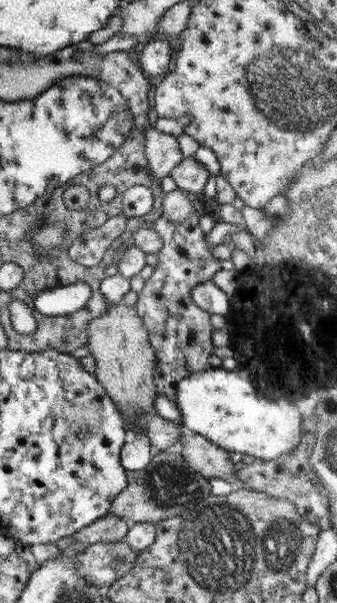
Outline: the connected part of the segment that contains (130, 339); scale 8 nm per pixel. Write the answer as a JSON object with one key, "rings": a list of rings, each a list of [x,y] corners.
{"rings":[[[123,304],[109,305],[107,312],[87,325],[87,346],[96,362],[95,376],[104,386],[106,393],[124,414],[129,430],[140,433],[138,417],[142,413],[158,414],[154,408],[154,398],[158,395],[157,384],[153,380],[157,365],[156,351],[149,341],[149,333],[137,309]]]}

